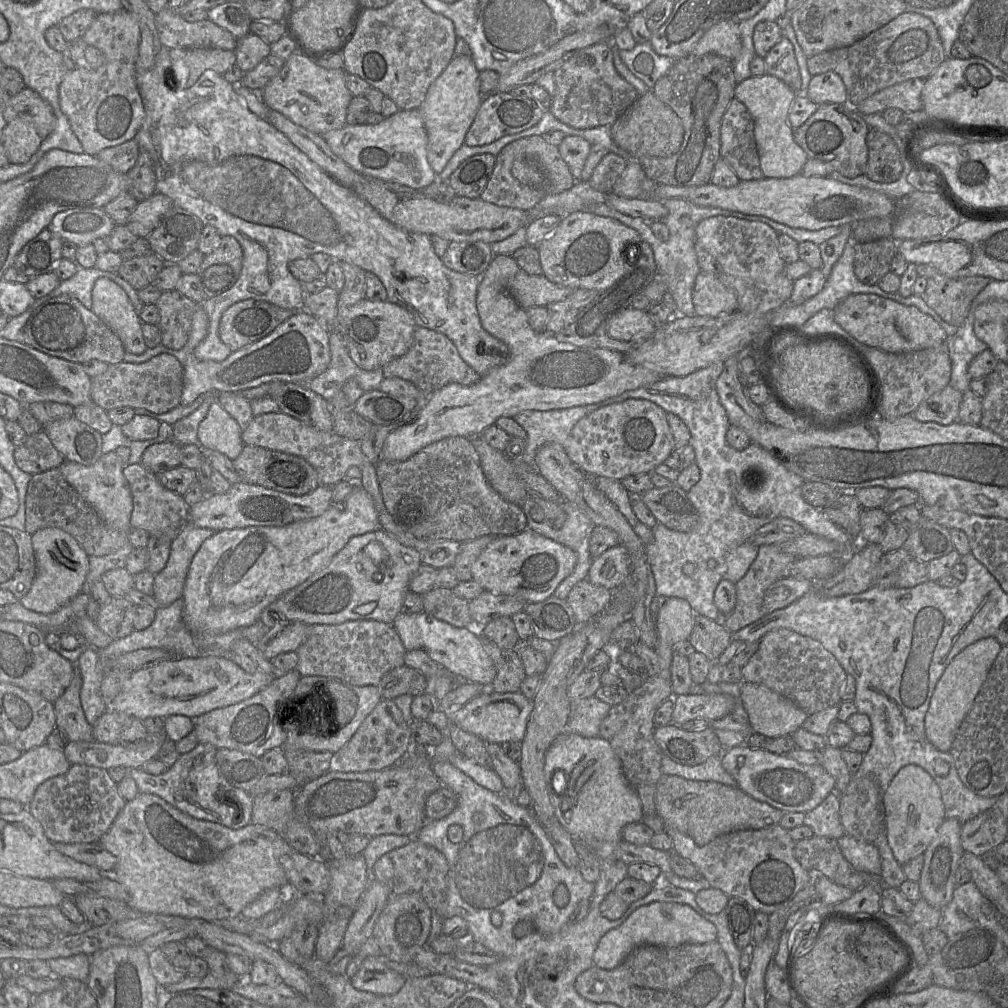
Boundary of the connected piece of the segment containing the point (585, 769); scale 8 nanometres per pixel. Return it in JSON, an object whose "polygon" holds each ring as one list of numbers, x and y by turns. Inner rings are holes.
{"polygon":[[571,732,560,734,546,752,544,776,555,815,574,838,574,846,575,840,584,841,584,839,617,843,622,840,621,832,626,825,641,822,643,819,642,803,638,794,626,779,619,757,613,751,610,743,601,736,587,738],[556,770,565,772,570,778,568,790,560,790,561,794,553,790,552,781]]}

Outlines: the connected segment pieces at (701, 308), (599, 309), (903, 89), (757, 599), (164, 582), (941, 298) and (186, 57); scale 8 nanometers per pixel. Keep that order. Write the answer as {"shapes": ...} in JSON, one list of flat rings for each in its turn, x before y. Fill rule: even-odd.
{"shapes":[[[702,270,694,283,692,302,695,315,707,317,730,314,738,307,736,292,713,274]],[[641,241,638,246,639,256,631,264,630,270,610,288,599,292,598,297,589,305,579,311,576,319,567,327,554,334,555,338,564,343,569,343,579,347,606,348,626,353,636,347,640,342,626,342,616,340,608,335,607,328,610,321,619,313,631,307,633,300,643,294,647,286,658,279,658,268,654,260,653,251,650,245]],[[909,79,880,90,860,102,856,110,861,115,882,113,888,108,896,108,902,112,922,110,921,93,925,80]],[[763,545,759,547,758,556,750,566,744,577,736,585,736,605,733,611,724,617,724,627,731,633,754,623,765,616,763,611,763,599,765,591,777,580,789,576,789,566,797,557,783,553,777,545]],[[187,522,180,534,173,540,166,567,155,575,154,598,159,607,171,605,183,597,185,581,195,554,205,540,216,532,199,528]],[[918,264,919,277,927,280,927,288,920,295,944,321,960,327,965,321,975,297,992,279,984,276,948,278,928,264]],[[219,48,170,49,170,59,177,91,194,85,207,70,223,75,236,64,234,51]]]}

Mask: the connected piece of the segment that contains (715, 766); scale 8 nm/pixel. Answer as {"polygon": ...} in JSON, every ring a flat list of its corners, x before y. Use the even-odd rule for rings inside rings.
{"polygon":[[663,755,661,761,663,775,676,775,688,780,714,781,737,787,736,780,723,768,721,756,714,756,695,766,682,765]]}

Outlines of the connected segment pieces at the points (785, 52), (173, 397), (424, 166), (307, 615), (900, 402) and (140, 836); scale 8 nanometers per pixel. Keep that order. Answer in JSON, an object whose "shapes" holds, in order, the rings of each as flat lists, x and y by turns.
{"shapes":[[[782,37,764,57,766,74,783,81,797,94,800,93,802,79,795,57,794,47,786,37]],[[161,353,142,363,122,361,91,378,91,400,108,411,118,407,144,408,162,414,180,405,183,388,183,365,168,353]],[[419,109,399,110,376,125,345,125,321,135,332,152,361,175,421,190,433,183,436,173,427,159,427,133]],[[383,529,354,536,324,569,267,606,259,622,268,629,284,621,334,625,375,620,392,624,402,611,410,580,421,565,418,551,403,546]],[[857,340,851,343,861,355,859,360,868,365,875,377,877,391,874,413,881,418,894,420,912,414,922,402,950,383,951,360,946,341,937,346,906,353,885,352]],[[139,793,133,800,126,801,110,828,101,836,98,842,116,857,116,866,109,875,121,883,128,891,130,895,129,907,134,911,135,915,169,915,220,922,240,916,242,910,265,890,283,888,289,884,284,868,280,863,280,858,293,850,282,834,262,825,251,823,240,829,231,829,215,822,200,820,181,812,155,794]]]}

